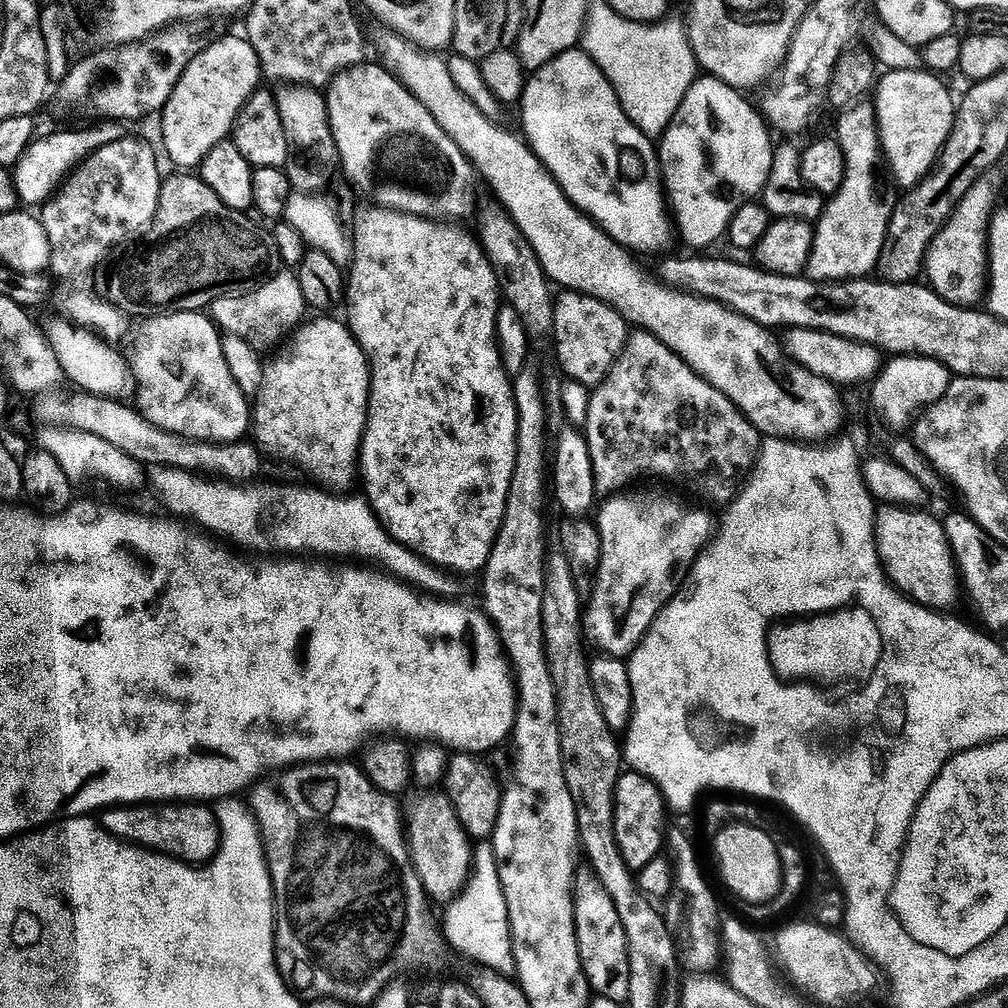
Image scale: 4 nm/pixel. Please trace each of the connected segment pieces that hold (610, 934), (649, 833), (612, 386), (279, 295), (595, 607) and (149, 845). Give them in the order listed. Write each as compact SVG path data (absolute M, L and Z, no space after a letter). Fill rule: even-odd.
M599 886L579 889L576 901L576 938L580 942L580 961L591 989L622 1006L630 998L630 958L622 918L608 893Z
M631 770L621 775L616 787L616 837L620 853L629 868L641 870L661 855L660 847L663 849L666 844L664 812L666 813L664 796L649 776Z
M643 330L629 335L627 347L617 361L615 368L612 369L612 373L591 393L591 420L592 426L586 430L588 449L592 455L592 465L596 475L596 490L604 498L611 497L619 490L627 489L629 487L627 484L631 480L638 479L639 476L681 476L682 479L688 480L689 486L698 495L705 496L706 499L713 500L714 503L721 504L721 506L727 506L736 499L742 485L747 481L752 469L755 468L762 447L761 432L745 418L743 412L736 407L736 403L729 396L720 392L710 381L700 376L670 346L666 346L652 333Z
M291 271L280 272L268 283L263 284L257 292L251 292L248 296L227 296L214 301L210 316L221 333L242 338L242 342L257 350L279 349L300 327L306 311L299 275L292 273L291 276L288 272Z
M631 492L613 495L599 505L598 527L602 542L602 558L598 569L600 582L592 601L589 604L587 601L582 616L587 635L592 635L609 655L621 658L631 657L636 647L644 641L660 611L675 596L678 578L688 575L693 564L700 559L701 552L714 540L710 513L703 512L700 508L691 508L678 497L667 496L664 492Z
M157 802L145 805L123 805L105 809L100 816L101 827L116 839L133 843L161 855L204 864L219 852L219 825L215 811L200 802Z

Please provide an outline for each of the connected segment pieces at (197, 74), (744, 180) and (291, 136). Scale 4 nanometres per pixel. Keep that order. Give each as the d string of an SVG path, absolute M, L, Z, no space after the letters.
M243 35L224 36L193 55L160 116L164 148L180 170L199 169L210 150L231 137L238 114L253 92L261 87L260 80L260 59Z
M701 75L692 84L678 114L672 119L672 127L664 133L658 144L662 183L674 213L674 224L680 227L681 238L692 250L708 248L719 240L723 241L741 205L755 201L763 193L770 178L773 133L763 115L757 109L755 112L751 102L740 96L743 95L737 89L731 88L718 77Z
M288 86L276 92L276 101L290 145L286 171L293 189L308 196L323 193L322 190L331 182L332 175L338 172L337 150L328 117L327 99L319 91L303 86Z

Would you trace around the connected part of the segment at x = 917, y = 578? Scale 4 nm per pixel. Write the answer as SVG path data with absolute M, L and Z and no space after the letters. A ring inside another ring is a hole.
M880 504L876 510L876 549L891 583L905 596L928 608L948 610L958 592L956 558L944 533L943 523L912 506Z

